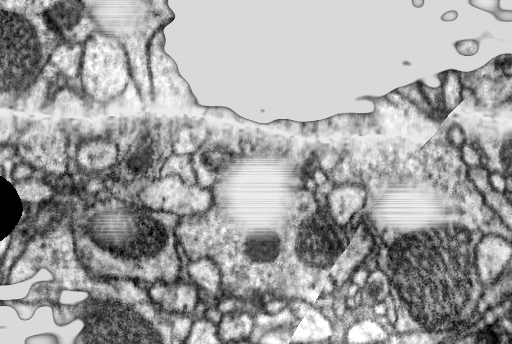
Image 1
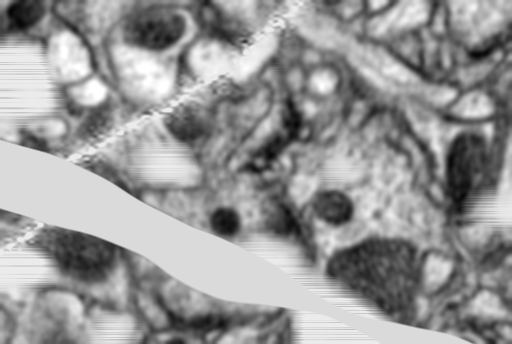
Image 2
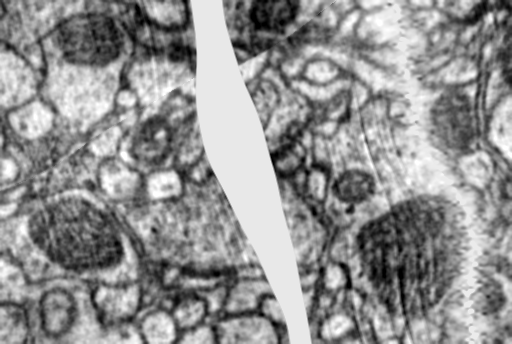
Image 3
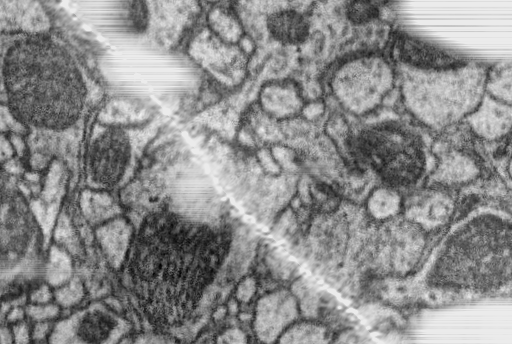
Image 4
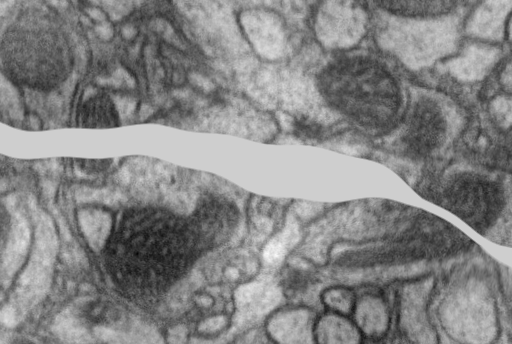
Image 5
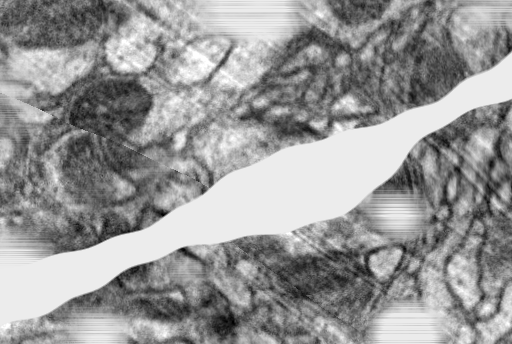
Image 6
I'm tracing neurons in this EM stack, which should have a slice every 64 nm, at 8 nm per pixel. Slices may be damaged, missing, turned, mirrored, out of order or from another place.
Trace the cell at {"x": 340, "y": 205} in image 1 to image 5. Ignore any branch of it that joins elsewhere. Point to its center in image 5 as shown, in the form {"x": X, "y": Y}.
{"x": 262, "y": 221}

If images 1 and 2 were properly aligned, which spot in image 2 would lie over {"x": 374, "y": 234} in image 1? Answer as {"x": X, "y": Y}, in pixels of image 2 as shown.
{"x": 316, "y": 245}

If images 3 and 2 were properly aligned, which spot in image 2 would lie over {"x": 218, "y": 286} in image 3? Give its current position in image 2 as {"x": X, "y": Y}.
{"x": 206, "y": 335}

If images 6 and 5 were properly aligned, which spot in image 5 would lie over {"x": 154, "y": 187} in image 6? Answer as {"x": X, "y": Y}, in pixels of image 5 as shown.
{"x": 355, "y": 140}

